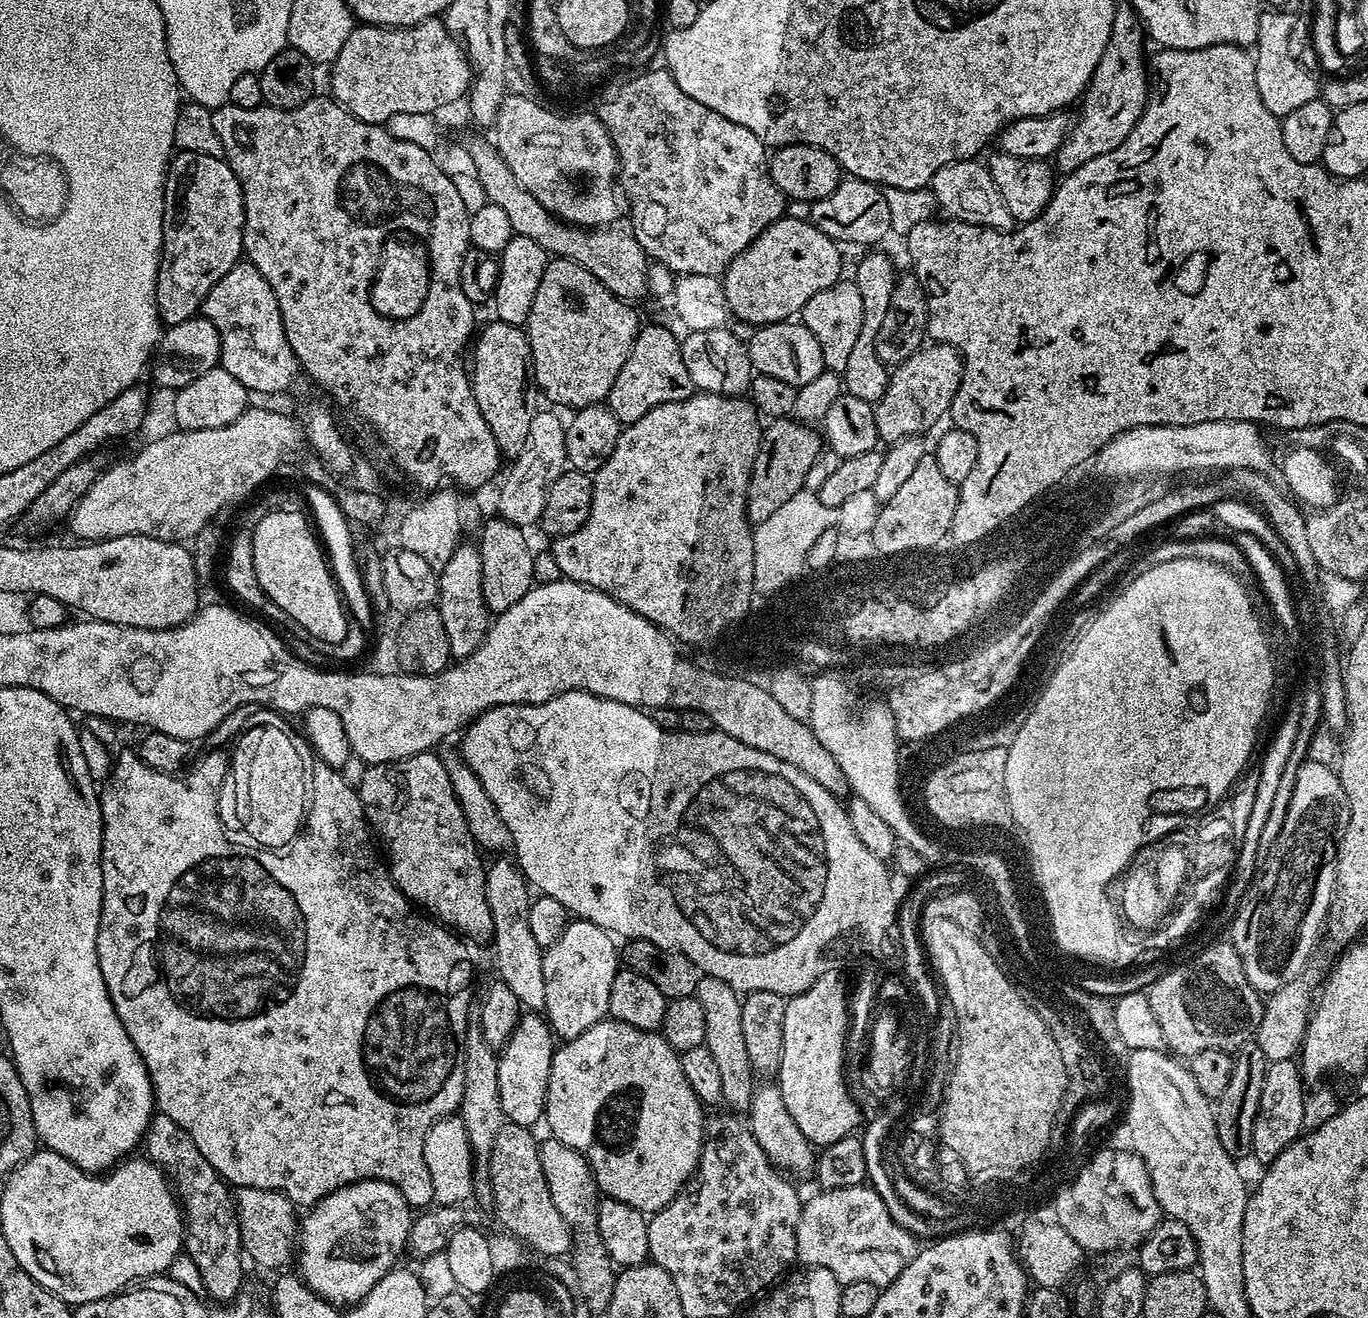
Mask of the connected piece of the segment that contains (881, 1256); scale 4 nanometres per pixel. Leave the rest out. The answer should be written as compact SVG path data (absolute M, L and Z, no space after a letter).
M859 1184L853 1188L829 1188L827 1190L817 1191L817 1196L812 1196L803 1201L800 1209L800 1218L798 1220L798 1230L796 1231L796 1258L801 1265L804 1266L818 1266L824 1267L826 1270L830 1270L831 1274L834 1274L836 1279L840 1280L842 1285L849 1284L850 1282L874 1282L882 1290L887 1288L888 1285L894 1282L894 1278L898 1278L898 1274L902 1274L904 1267L915 1258L918 1251L917 1237L912 1235L908 1230L903 1229L902 1226L898 1226L898 1223L894 1222L886 1206L883 1205L882 1198L871 1186L865 1186Z

